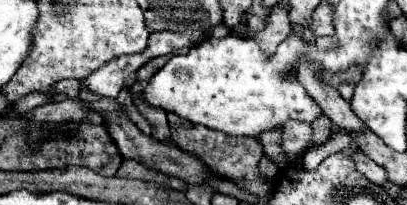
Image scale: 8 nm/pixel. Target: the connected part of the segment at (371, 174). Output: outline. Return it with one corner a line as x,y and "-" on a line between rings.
354,151
352,155
354,163
356,163
356,169
374,185
384,185
386,183
386,175
384,175
384,167
372,163
372,159
368,159
362,151

